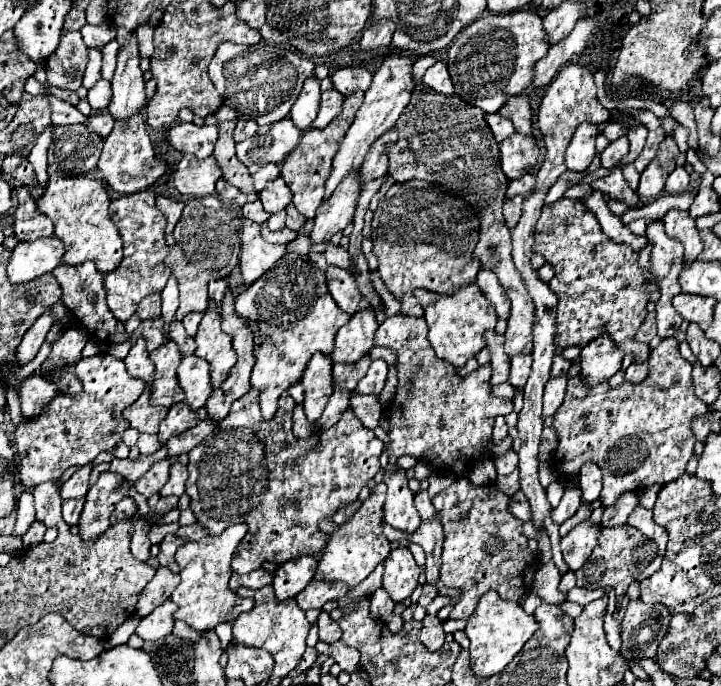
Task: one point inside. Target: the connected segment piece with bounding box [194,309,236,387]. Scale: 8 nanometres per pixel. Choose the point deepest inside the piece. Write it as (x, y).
(214, 345)

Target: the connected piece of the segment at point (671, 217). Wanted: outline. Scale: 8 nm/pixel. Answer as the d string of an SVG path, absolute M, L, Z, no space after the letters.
M668 211L662 219L666 227L666 235L672 239L678 239L684 245L684 263L690 265L696 261L698 253L702 251L702 241L698 235L698 229L694 225L694 219L686 211Z

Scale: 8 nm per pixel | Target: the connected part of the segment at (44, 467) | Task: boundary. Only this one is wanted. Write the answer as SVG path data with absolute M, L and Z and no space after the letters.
M112 355L84 357L76 363L76 373L82 381L82 391L78 395L56 395L42 409L42 415L38 415L36 419L28 419L28 423L24 425L16 425L14 445L20 457L20 481L24 483L24 487L58 479L68 467L84 467L92 463L98 453L114 451L114 447L122 441L122 433L128 429L128 423L122 419L122 411L130 403L134 403L146 387L144 381L130 377L124 363Z

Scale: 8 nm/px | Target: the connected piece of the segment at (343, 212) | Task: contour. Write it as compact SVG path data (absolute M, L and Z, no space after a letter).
M350 173L336 187L330 199L318 207L316 217L314 217L314 227L310 231L312 245L330 241L334 233L342 231L352 221L358 195L360 195L358 173Z

